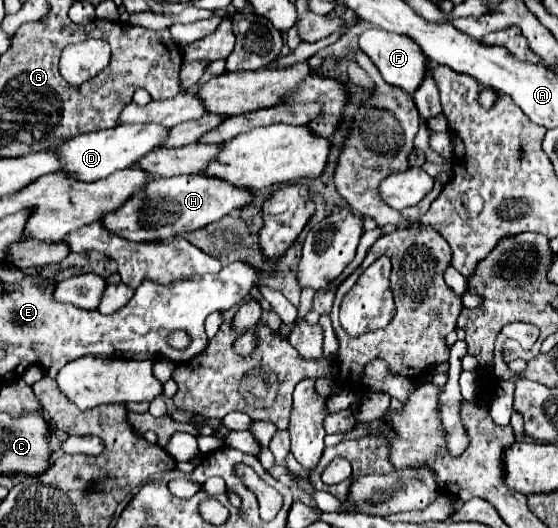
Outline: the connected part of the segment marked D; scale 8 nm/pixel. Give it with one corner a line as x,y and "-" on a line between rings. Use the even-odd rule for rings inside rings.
127,123
127,125
117,125
95,133
83,133
81,137
73,137
71,141
65,141
65,145
59,145
57,151
63,157
65,173
81,181
97,181
109,177
115,171
133,167
141,157
161,147
167,141
169,131
171,129
157,123

